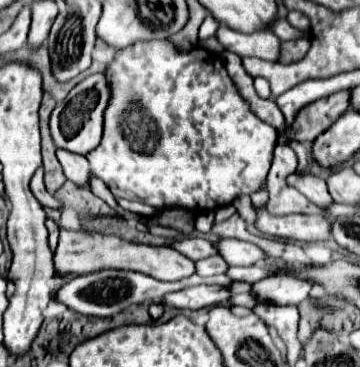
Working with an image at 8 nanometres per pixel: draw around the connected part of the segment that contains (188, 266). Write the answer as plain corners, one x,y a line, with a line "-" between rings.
60,230
60,244
54,252
54,264
56,274
62,276
74,276
74,274
88,274
96,272
100,268
120,268
120,270
134,270
148,274
162,282
176,282
182,278
190,278
196,274
196,266
190,258
180,254
178,250
172,250
170,246
144,246
126,242
116,236
102,236
102,234
90,234
86,230

